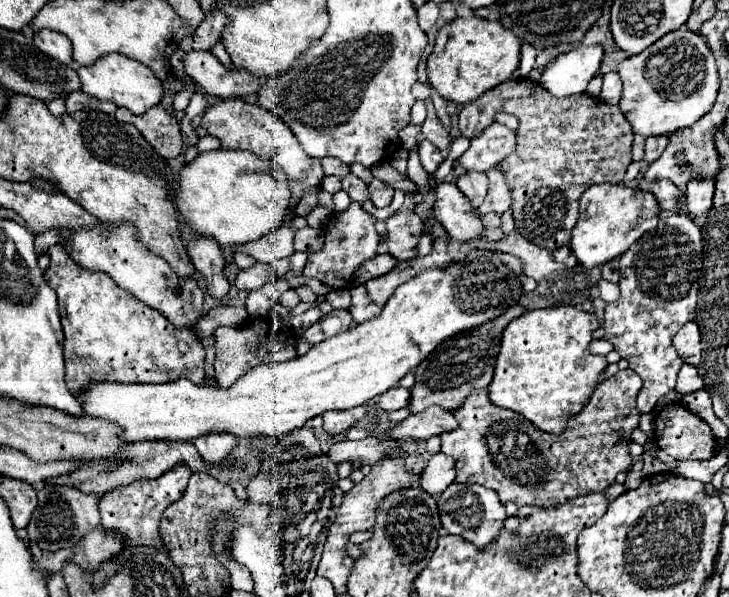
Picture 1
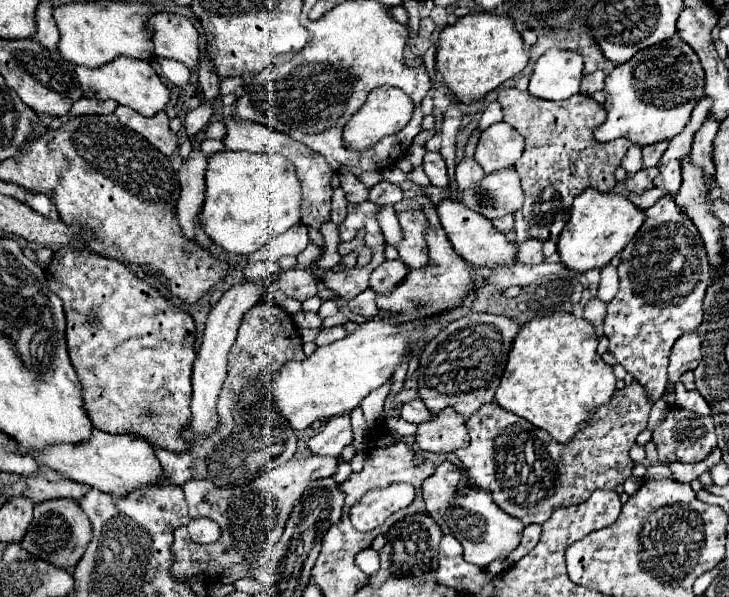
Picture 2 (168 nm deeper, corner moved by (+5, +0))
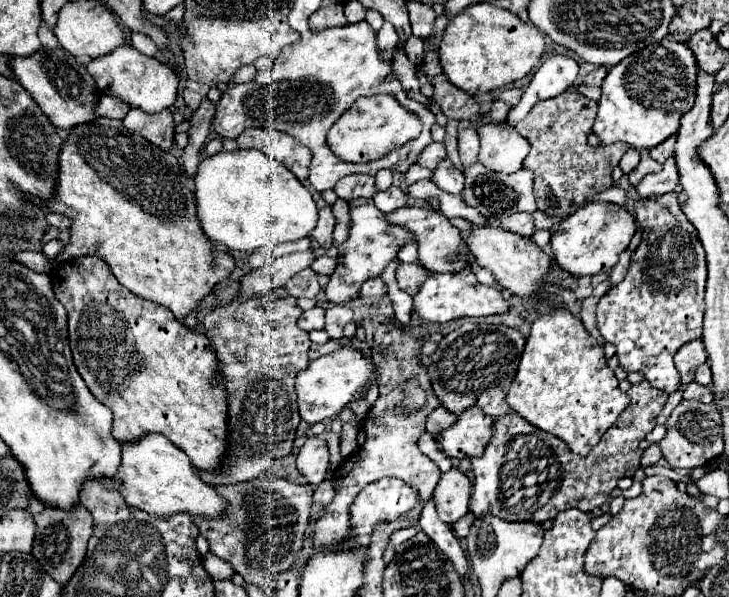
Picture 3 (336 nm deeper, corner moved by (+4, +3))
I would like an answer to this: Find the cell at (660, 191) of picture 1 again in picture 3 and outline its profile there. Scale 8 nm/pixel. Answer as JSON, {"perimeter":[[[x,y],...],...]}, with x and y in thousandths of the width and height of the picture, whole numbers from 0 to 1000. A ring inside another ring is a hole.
{"perimeter":[[[879,253],[879,270],[877,270],[877,276],[863,290],[863,303],[866,303],[866,310],[874,310],[885,293],[901,290],[901,286],[907,286],[907,283],[909,283],[909,276],[901,273],[901,270],[896,270],[896,266],[890,263],[890,253]]]}

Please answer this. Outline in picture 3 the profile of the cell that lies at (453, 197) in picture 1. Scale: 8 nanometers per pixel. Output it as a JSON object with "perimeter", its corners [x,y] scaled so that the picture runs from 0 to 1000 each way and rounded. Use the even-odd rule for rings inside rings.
{"perimeter":[[[674,377],[652,380],[652,387],[638,394],[638,400],[643,407],[646,424],[654,434],[654,444],[671,451],[679,461],[679,471],[690,484],[717,501],[731,497],[739,487],[739,481],[745,477],[750,457],[756,454],[756,430],[742,414],[737,414],[728,400],[693,387],[687,380],[674,380]]]}

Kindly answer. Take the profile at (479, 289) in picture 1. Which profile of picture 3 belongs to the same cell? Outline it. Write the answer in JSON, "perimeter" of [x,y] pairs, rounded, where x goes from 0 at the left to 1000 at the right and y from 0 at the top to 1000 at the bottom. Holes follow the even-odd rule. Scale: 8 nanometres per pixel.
{"perimeter":[[[465,581],[460,591],[427,605],[424,615],[413,621],[405,635],[413,702],[429,712],[462,698],[462,692],[473,678],[479,678],[481,665],[506,642],[512,625],[514,625],[514,611],[509,611],[509,601],[503,601],[495,588],[487,588],[487,581]]]}

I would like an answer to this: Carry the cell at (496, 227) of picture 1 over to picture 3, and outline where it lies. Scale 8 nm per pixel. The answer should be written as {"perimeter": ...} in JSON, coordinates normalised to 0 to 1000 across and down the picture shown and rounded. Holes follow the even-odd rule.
{"perimeter":[[[706,357],[698,360],[693,367],[687,367],[687,380],[720,397],[728,397],[734,390],[734,374],[731,374],[731,360],[726,357]]]}

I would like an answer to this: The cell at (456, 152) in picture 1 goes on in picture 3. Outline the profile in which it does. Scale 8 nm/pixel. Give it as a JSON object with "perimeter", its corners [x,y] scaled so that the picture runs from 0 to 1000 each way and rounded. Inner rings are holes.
{"perimeter":[[[772,92],[750,95],[748,106],[731,126],[731,132],[728,132],[726,146],[719,151],[712,173],[697,188],[695,203],[701,209],[706,209],[742,166],[756,166],[756,162],[764,162],[764,159],[775,156],[778,149],[783,149],[789,139],[791,119],[794,119],[794,112],[783,95],[772,95]]]}

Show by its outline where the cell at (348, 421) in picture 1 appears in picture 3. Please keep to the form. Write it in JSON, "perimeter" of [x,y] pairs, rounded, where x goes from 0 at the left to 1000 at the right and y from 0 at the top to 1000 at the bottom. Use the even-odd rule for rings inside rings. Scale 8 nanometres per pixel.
{"perimeter":[[[427,732],[410,752],[407,762],[407,786],[427,812],[438,812],[446,802],[451,779],[451,755],[440,732]]]}

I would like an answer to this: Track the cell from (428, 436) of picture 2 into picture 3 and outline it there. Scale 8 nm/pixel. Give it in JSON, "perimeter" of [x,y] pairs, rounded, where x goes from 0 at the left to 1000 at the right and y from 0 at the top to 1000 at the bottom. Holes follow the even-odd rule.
{"perimeter":[[[657,682],[641,685],[630,695],[627,709],[608,722],[599,739],[605,742],[613,765],[657,765],[676,732],[676,698],[665,695]]]}

